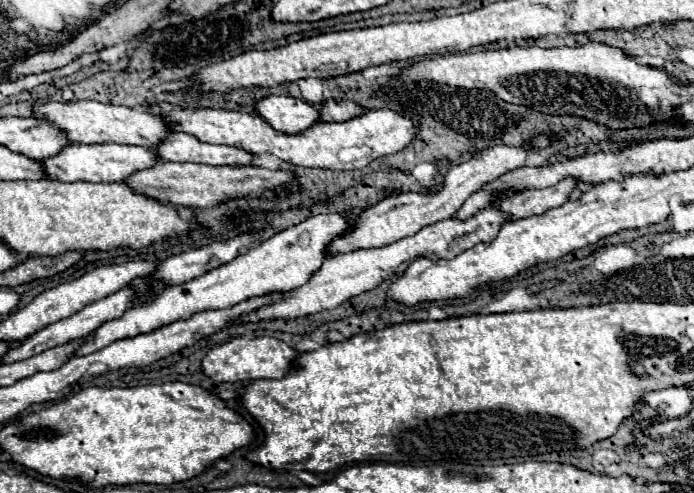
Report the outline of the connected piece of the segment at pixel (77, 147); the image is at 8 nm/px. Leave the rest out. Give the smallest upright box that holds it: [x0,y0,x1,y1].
[42,144,158,182]

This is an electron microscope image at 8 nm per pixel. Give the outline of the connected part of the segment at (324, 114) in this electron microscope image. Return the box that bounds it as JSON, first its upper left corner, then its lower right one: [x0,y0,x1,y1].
[320,100,366,122]

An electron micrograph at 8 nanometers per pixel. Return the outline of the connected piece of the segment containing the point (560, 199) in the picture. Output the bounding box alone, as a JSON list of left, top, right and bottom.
[498,178,576,222]

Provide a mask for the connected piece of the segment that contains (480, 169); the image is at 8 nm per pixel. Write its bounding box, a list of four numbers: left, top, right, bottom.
[324,134,550,258]

